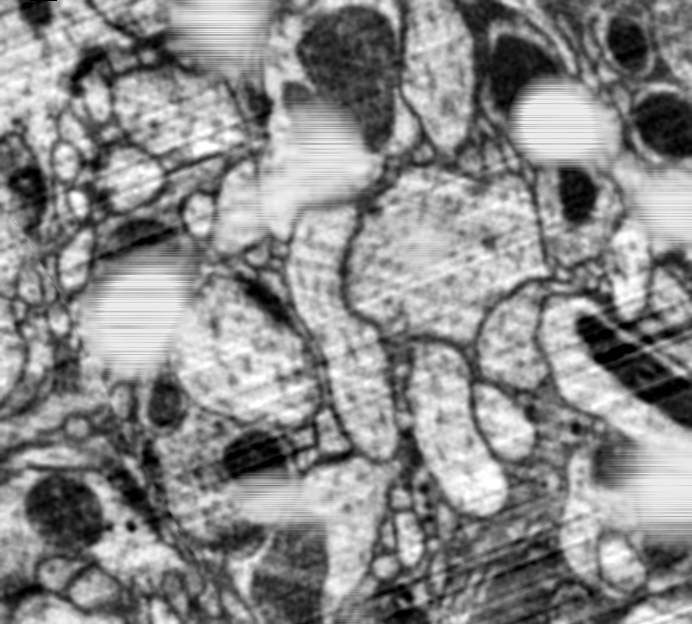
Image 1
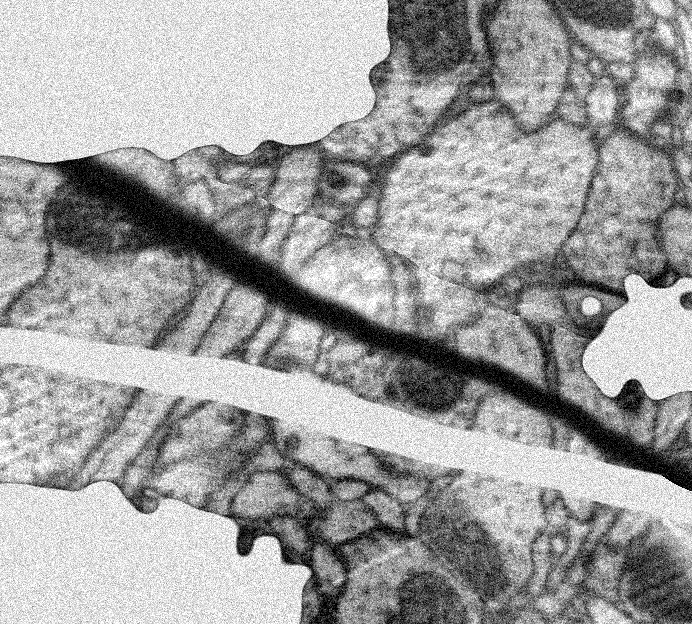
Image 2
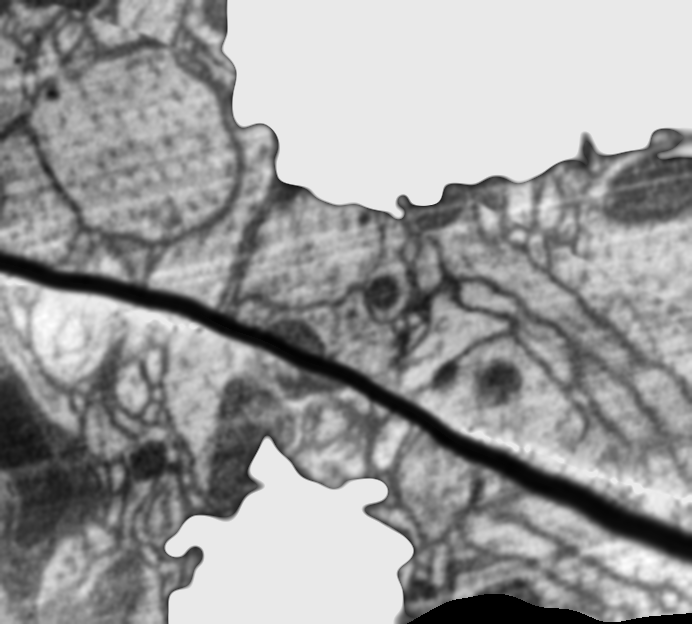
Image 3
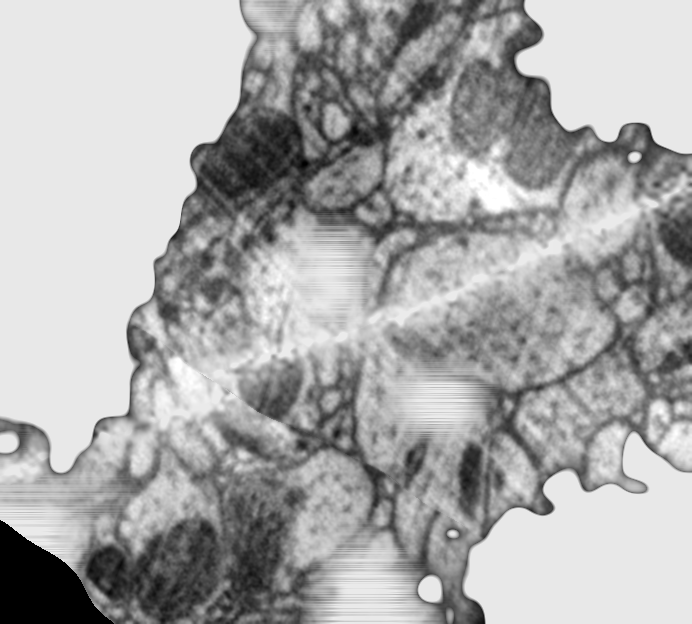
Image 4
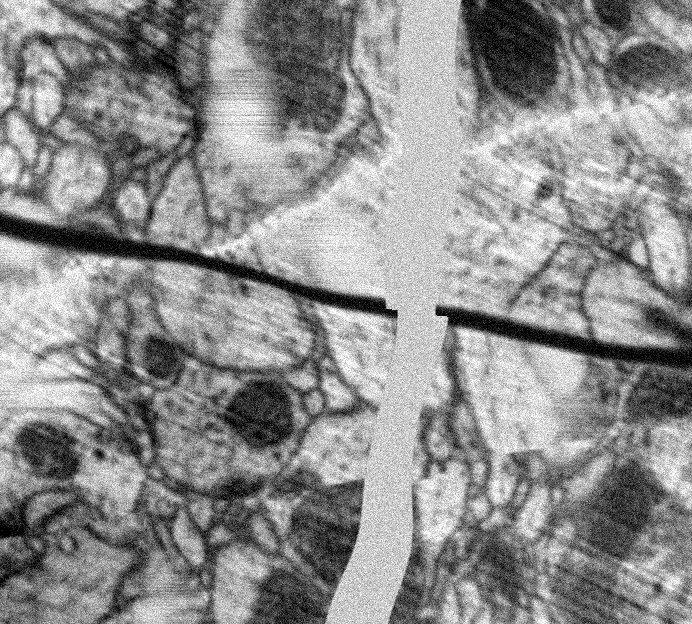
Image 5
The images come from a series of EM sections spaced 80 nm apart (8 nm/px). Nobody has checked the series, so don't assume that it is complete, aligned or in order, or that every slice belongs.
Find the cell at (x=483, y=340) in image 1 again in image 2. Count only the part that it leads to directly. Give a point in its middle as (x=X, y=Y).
(x=616, y=246)

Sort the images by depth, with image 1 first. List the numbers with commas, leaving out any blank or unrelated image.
1, 5, 3, 4, 2

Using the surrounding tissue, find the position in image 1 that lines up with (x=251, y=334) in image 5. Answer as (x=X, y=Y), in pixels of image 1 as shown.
(x=255, y=384)

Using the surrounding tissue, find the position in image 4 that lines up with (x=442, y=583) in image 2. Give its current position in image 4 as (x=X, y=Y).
(x=212, y=549)

